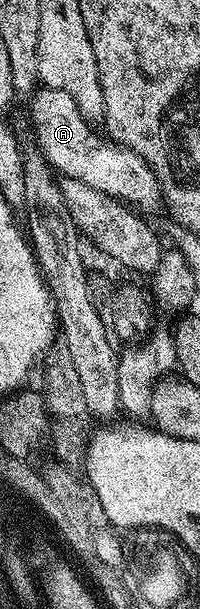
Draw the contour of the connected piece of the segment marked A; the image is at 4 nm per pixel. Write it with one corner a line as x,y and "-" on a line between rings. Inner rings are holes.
39,86
30,103
30,123
34,126
34,139
42,155
59,176
84,181
100,193
118,199
139,213
162,211
162,190
150,166
127,147
121,147
105,134
97,135
95,128
76,109
76,101
60,89

